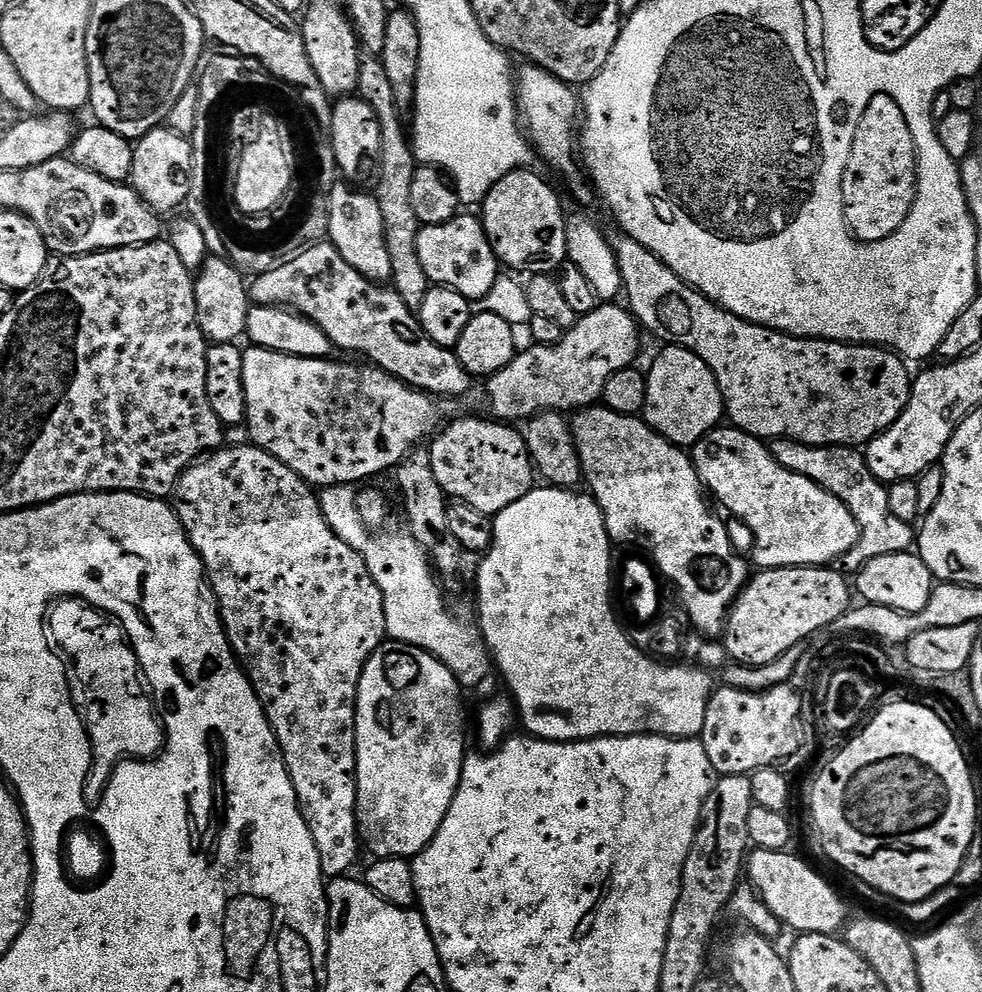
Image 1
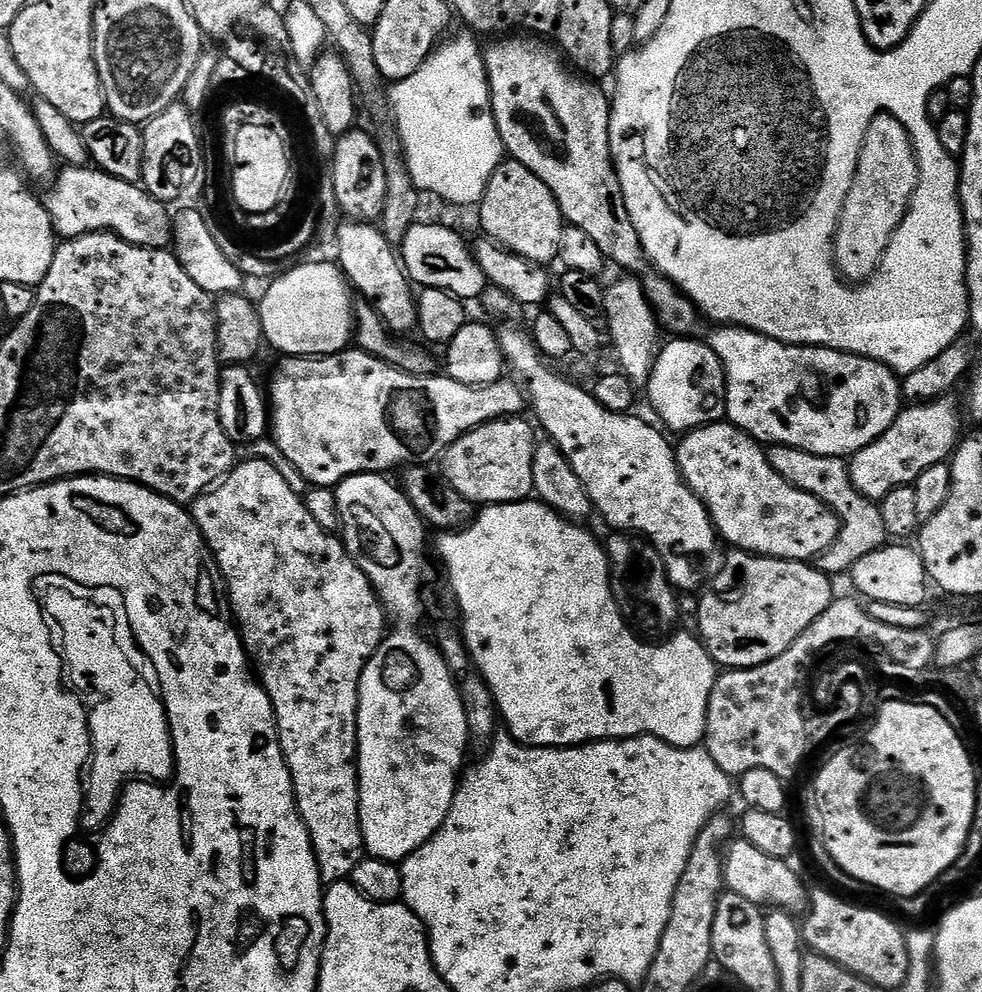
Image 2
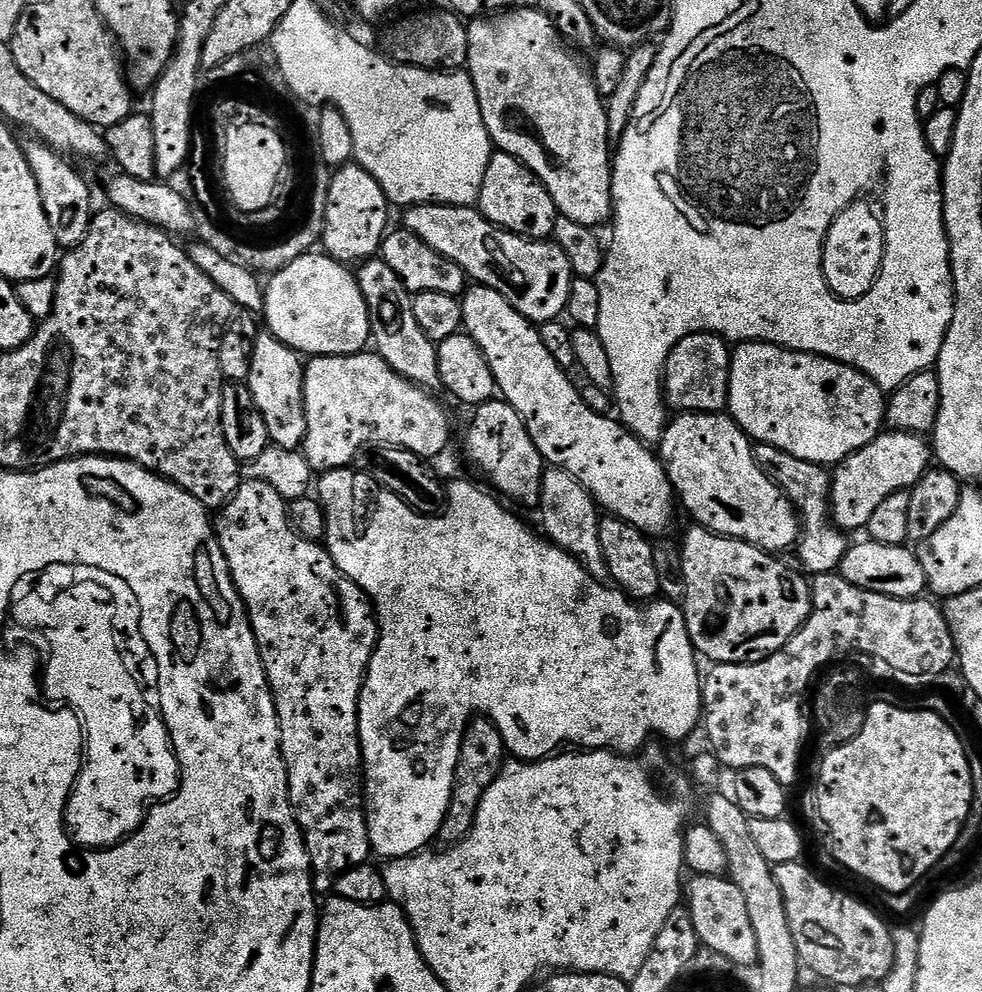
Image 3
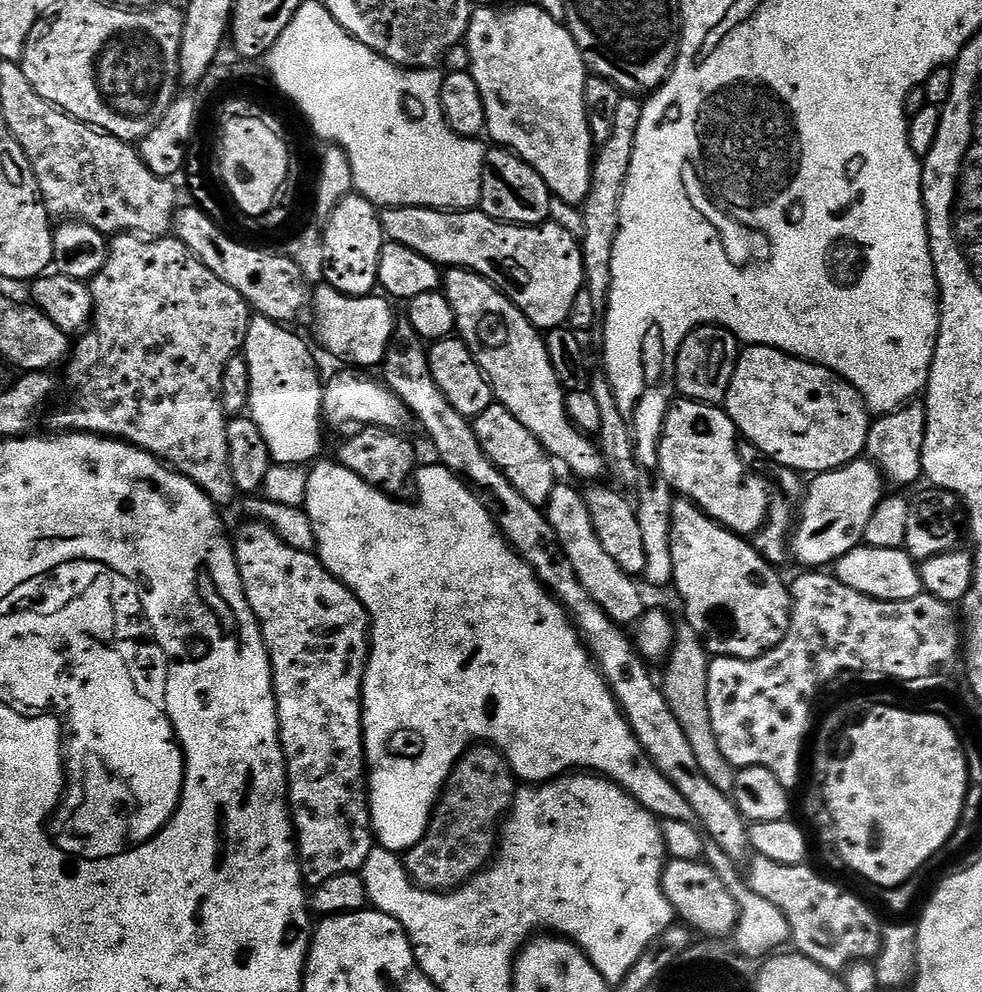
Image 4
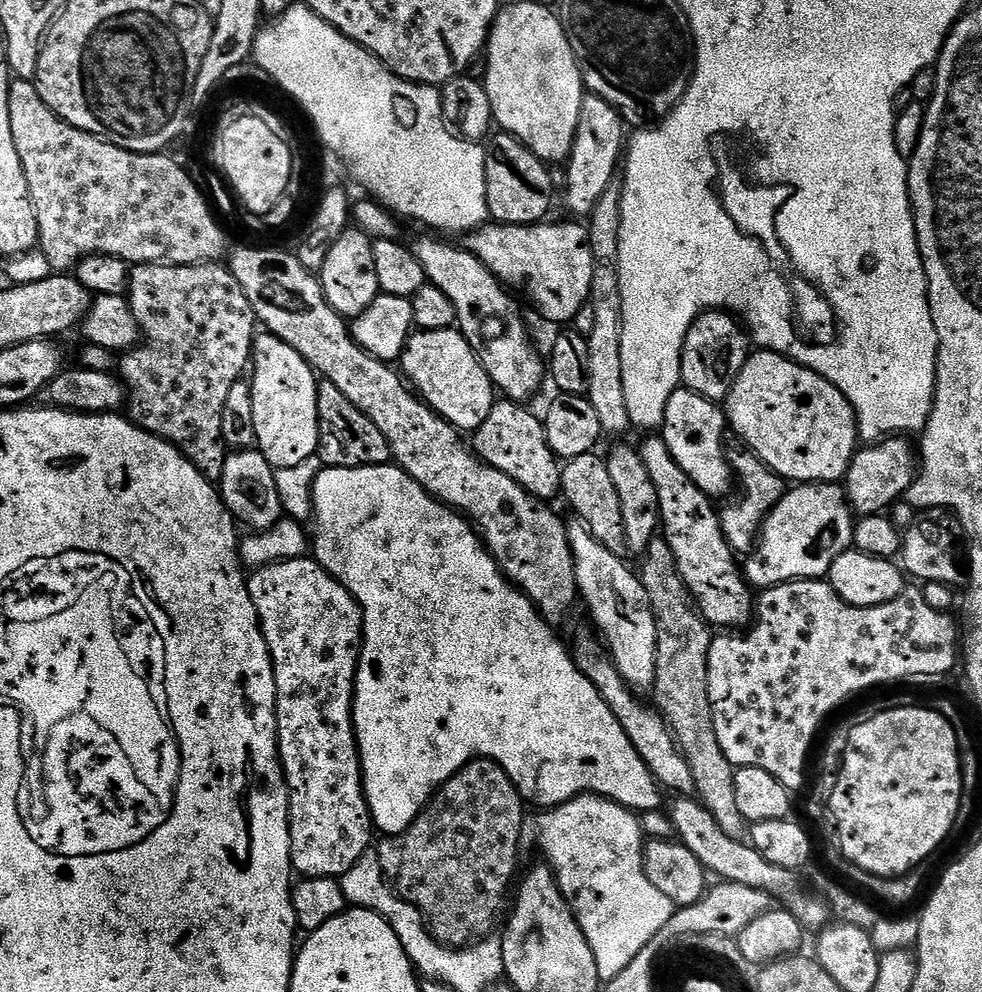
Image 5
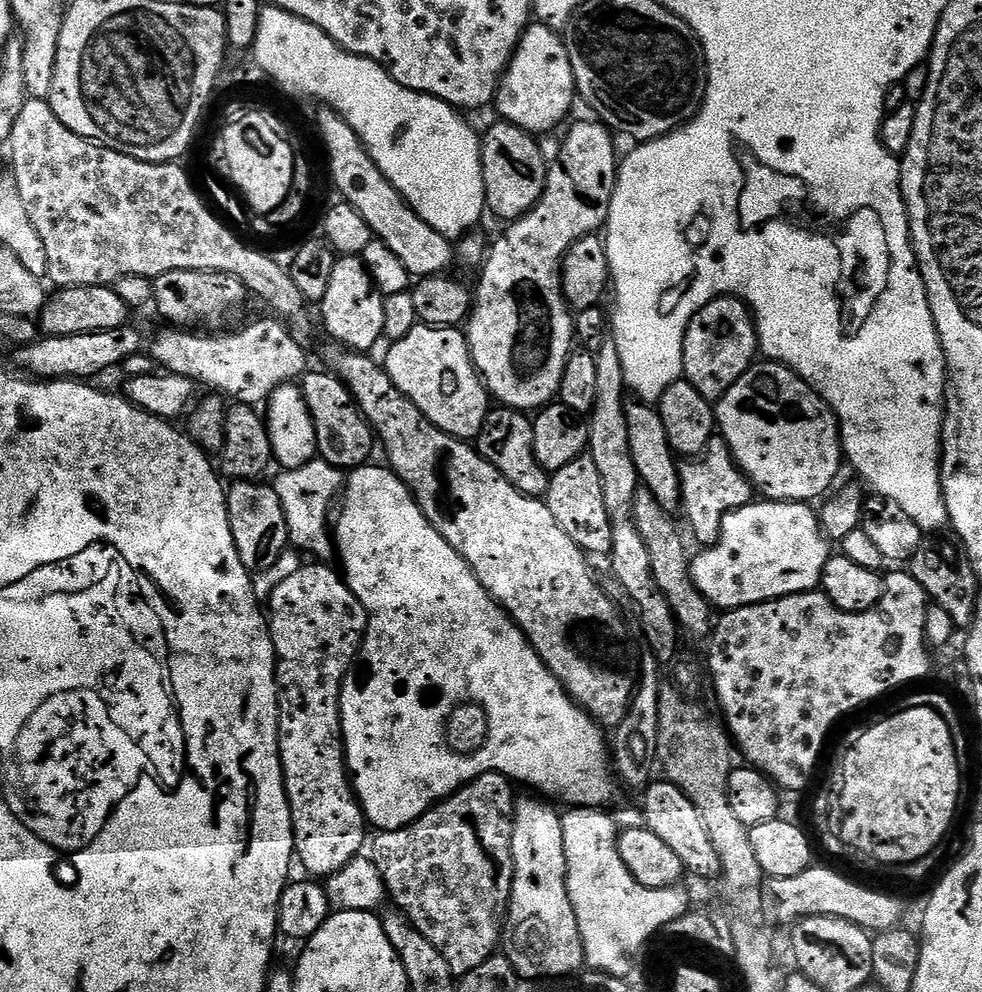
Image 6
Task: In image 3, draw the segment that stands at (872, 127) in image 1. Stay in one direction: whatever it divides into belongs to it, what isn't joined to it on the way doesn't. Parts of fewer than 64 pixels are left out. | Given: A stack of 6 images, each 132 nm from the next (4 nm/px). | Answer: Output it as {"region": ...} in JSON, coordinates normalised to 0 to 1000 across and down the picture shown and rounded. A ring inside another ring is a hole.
{"region":[[[873,204],[859,210],[849,220],[839,238],[839,282],[845,293],[856,302],[876,302],[896,279],[900,263],[900,224],[895,213]]]}

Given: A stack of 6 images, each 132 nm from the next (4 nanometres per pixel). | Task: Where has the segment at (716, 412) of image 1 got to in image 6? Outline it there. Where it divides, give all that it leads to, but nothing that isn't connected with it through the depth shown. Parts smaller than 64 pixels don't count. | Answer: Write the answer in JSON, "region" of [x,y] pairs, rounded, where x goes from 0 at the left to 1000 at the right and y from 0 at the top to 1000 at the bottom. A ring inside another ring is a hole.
{"region":[[[731,298],[711,313],[699,333],[695,379],[715,401],[732,405],[743,389],[762,375],[771,359],[770,324],[766,321],[766,311],[749,298]]]}

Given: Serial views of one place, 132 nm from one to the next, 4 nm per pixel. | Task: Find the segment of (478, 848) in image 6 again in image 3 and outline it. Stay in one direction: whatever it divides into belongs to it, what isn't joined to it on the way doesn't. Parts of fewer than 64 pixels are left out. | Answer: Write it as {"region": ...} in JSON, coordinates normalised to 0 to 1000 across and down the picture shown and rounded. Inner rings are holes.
{"region":[[[489,720],[478,726],[466,760],[466,772],[462,776],[462,788],[454,825],[448,834],[447,846],[453,847],[451,849],[453,852],[466,851],[479,841],[483,825],[487,821],[487,813],[491,808],[491,800],[499,796],[499,792],[507,784],[515,769],[513,745],[515,745],[514,739],[509,738],[505,729],[496,722]]]}

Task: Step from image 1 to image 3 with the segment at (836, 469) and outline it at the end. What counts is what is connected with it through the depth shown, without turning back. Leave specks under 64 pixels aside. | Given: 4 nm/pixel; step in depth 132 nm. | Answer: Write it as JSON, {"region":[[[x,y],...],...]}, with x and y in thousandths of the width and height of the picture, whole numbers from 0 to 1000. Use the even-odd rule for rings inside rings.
{"region":[[[770,448],[766,457],[774,473],[781,480],[786,481],[788,487],[796,493],[802,500],[802,505],[815,517],[817,535],[809,553],[810,559],[815,559],[814,572],[824,582],[851,577],[857,563],[864,557],[866,544],[856,533],[851,531],[847,523],[847,481],[844,473],[838,468],[809,462],[809,458],[800,458],[800,454],[783,448]]]}

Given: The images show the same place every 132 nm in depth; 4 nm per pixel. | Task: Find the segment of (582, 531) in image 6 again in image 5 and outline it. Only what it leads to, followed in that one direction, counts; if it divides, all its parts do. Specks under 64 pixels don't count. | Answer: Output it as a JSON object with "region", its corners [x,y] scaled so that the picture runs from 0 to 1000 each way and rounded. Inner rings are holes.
{"region":[[[598,456],[589,462],[577,465],[573,469],[570,477],[570,494],[573,503],[578,503],[578,508],[584,512],[586,523],[594,526],[601,538],[605,538],[605,542],[613,550],[617,550],[617,554],[621,554],[621,558],[632,563],[641,559],[640,547],[637,546],[637,530],[633,530],[633,506],[629,506],[629,494],[625,494],[625,485],[621,482],[621,474],[619,473],[619,465],[614,459],[607,456]]]}

